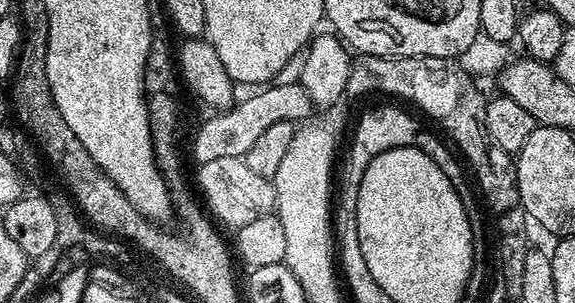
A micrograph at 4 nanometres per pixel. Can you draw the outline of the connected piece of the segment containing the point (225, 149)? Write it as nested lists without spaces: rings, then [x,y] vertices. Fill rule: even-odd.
[[[272,82],[256,91],[259,91],[256,95],[251,95],[248,99],[240,98],[226,111],[212,114],[212,119],[207,119],[200,125],[199,132],[195,135],[194,162],[196,164],[217,161],[221,157],[242,159],[249,153],[253,141],[257,141],[257,137],[261,137],[261,133],[265,133],[265,129],[269,129],[269,125],[307,119],[310,117],[311,111],[313,112],[309,93],[300,82],[289,85]]]

